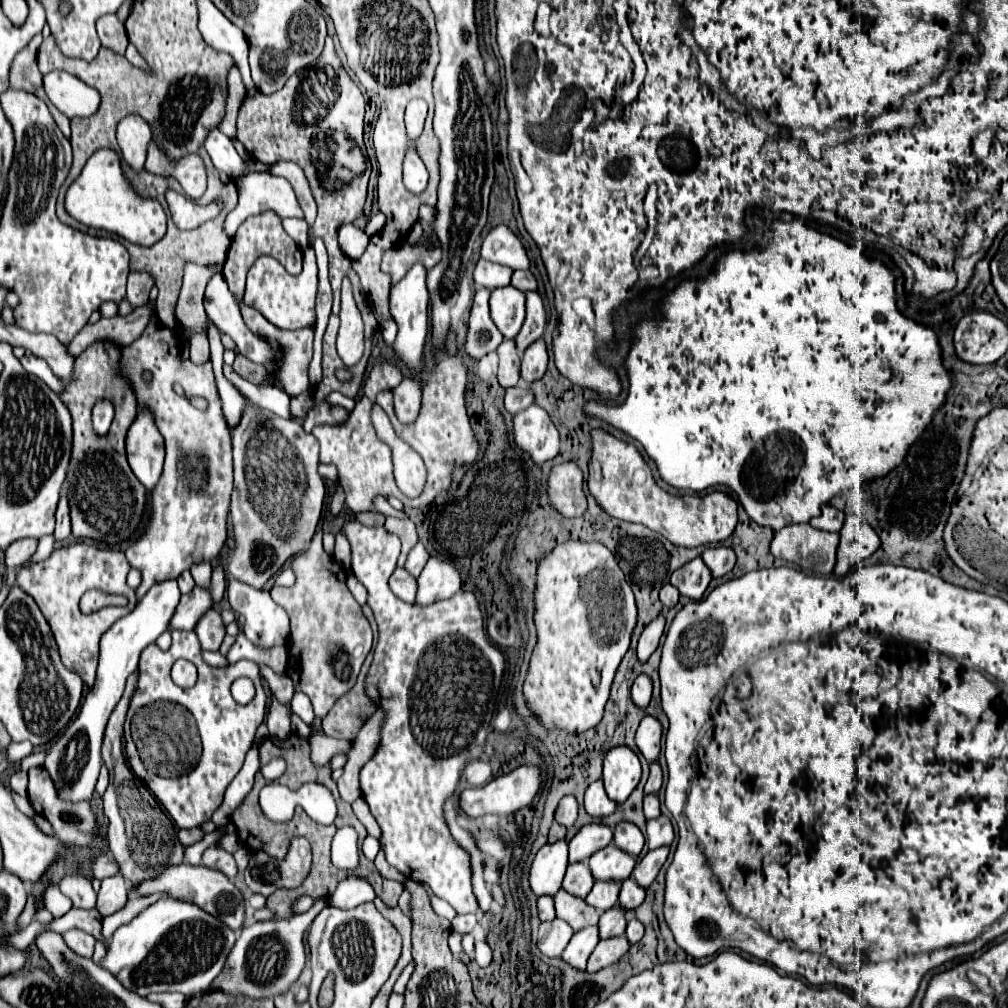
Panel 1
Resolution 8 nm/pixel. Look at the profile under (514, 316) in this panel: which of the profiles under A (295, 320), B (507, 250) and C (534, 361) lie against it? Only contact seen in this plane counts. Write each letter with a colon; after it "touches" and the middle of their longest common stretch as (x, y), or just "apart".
A: apart
B: apart
C: apart

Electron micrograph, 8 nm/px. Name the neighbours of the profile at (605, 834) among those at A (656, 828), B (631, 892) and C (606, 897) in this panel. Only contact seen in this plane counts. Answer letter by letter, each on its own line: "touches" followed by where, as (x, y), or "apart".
A: apart
B: apart
C: apart

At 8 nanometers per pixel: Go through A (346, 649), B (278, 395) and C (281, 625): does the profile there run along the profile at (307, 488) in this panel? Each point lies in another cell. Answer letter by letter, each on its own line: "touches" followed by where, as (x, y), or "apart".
A: touches (308, 546)
B: touches (269, 411)
C: touches (245, 582)

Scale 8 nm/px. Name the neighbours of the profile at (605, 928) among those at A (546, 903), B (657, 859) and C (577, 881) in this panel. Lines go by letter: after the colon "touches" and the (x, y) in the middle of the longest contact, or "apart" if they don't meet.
A: apart
B: apart
C: apart

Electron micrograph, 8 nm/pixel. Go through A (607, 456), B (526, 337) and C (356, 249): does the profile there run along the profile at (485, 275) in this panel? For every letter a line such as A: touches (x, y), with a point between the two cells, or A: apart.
A: apart
B: apart
C: apart

